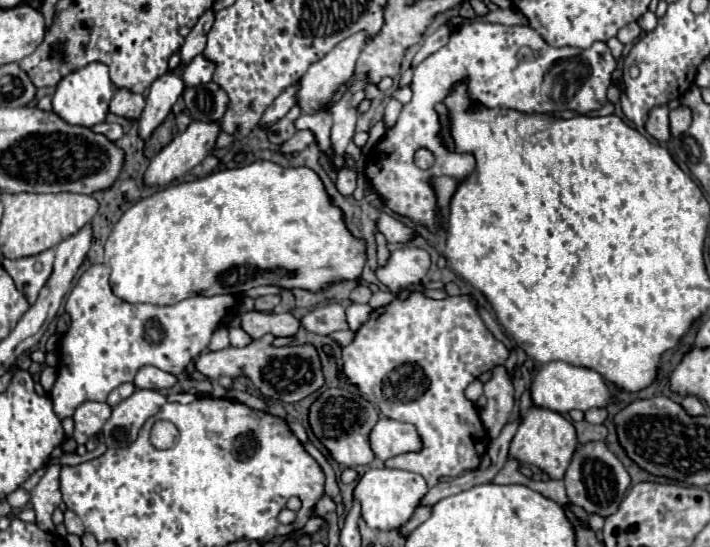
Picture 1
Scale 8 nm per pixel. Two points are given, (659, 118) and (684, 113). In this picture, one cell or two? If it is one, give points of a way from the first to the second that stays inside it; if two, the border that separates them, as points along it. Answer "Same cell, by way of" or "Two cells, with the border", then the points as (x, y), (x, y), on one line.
Two cells, with the border (670, 109), (669, 120), (672, 139)

